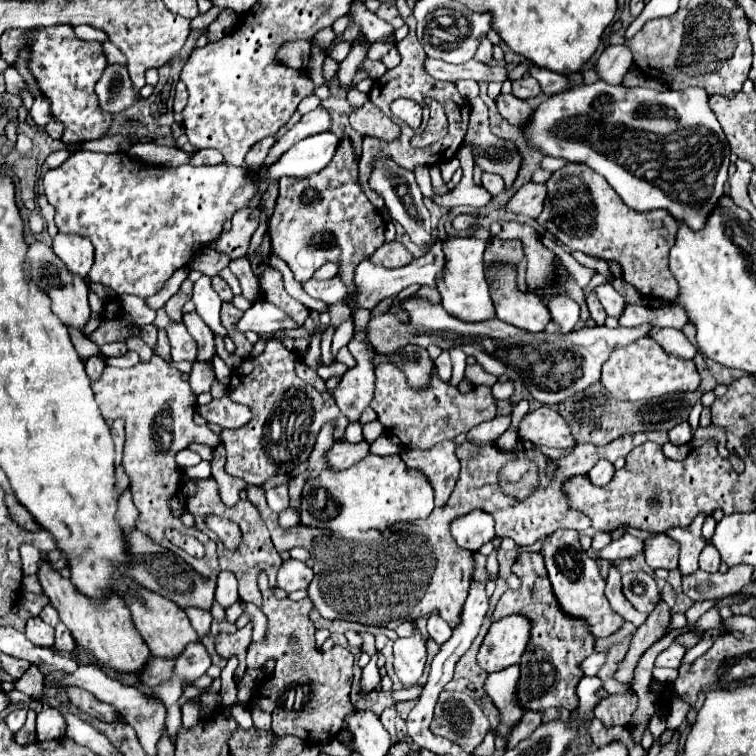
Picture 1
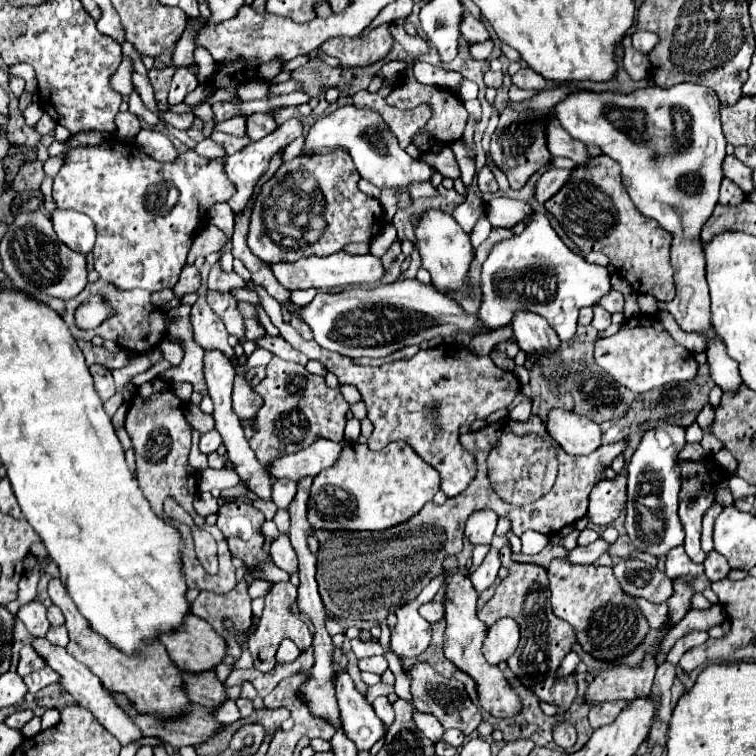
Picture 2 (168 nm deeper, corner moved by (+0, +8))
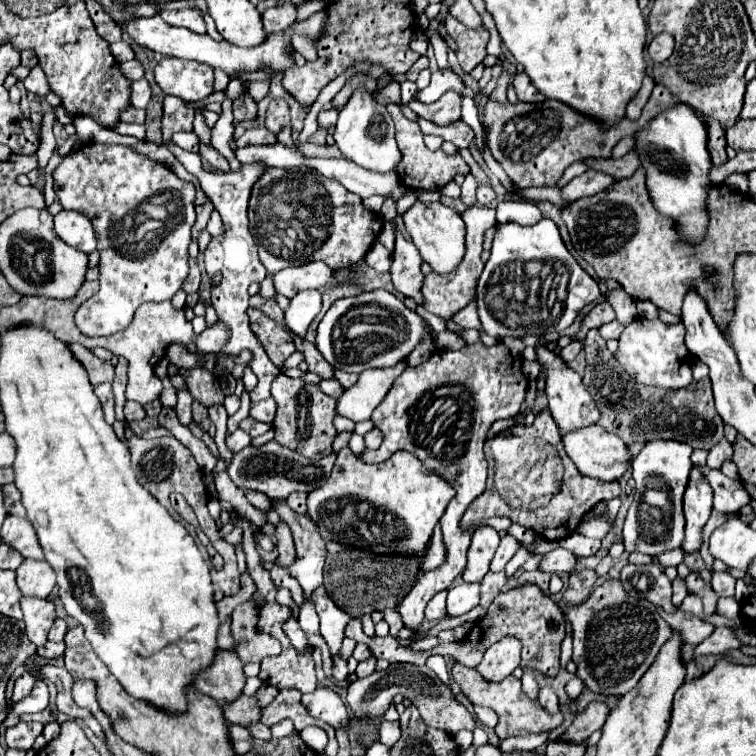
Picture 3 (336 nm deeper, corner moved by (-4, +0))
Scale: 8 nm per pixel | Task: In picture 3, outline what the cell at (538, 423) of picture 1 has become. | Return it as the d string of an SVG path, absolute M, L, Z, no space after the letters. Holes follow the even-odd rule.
M593 424L593 426L585 426L585 428L577 428L569 434L563 434L563 444L565 444L565 452L567 456L573 460L573 464L577 466L577 470L581 470L581 474L585 476L597 476L601 480L619 480L629 464L629 450L623 444L623 440L611 432L607 432L605 428Z

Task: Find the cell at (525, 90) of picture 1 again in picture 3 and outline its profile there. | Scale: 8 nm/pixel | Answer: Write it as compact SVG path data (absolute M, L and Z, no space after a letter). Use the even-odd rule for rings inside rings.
M525 72L517 74L513 78L513 86L515 86L515 92L521 102L543 102L545 100L545 96L531 84L531 80Z

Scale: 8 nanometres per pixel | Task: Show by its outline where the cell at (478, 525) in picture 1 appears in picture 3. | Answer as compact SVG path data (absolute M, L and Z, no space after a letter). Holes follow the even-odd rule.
M481 526L473 532L473 540L467 552L467 568L463 572L465 582L481 582L489 572L489 562L499 546L499 534L495 528Z

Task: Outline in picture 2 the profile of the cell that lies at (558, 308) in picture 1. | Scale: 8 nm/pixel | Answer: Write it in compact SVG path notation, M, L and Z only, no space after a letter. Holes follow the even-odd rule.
M533 214L521 234L497 242L481 268L481 306L477 312L481 328L509 326L521 310L543 316L561 340L569 340L577 329L579 310L593 306L611 290L609 270L589 264L571 252L555 234L545 214ZM559 286L559 294L557 294Z

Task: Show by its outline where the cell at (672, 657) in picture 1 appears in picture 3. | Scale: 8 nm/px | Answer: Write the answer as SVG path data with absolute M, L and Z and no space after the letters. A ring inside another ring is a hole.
M715 628L711 636L707 636L701 644L697 644L695 658L707 656L707 654L723 654L725 650L733 650L739 646L741 646L741 642L733 636L733 632L729 628Z

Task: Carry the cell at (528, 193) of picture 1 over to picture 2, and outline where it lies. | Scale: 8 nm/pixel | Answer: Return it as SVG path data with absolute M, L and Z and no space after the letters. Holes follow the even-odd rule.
M549 168L537 182L537 200L541 204L545 204L549 200L549 196L555 196L565 182L571 178L573 170L561 170L561 168Z

